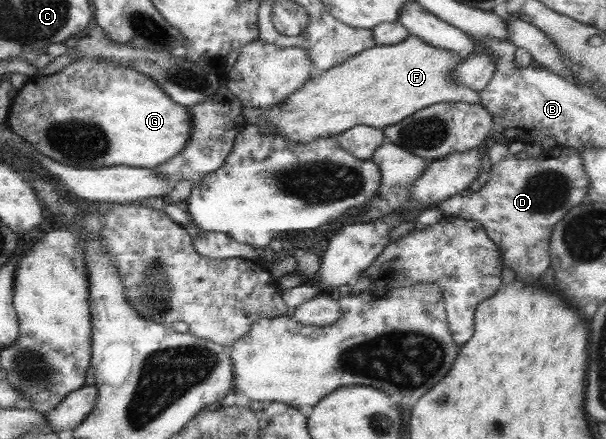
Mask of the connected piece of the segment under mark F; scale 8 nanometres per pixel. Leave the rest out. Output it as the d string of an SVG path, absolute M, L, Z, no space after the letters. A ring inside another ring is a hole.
M409 35L394 45L375 45L311 77L276 107L243 107L242 114L246 124L272 126L287 143L305 145L316 138L337 136L355 125L385 128L434 104L462 101L480 106L479 92L452 82L460 60L450 50L434 48L419 37Z

